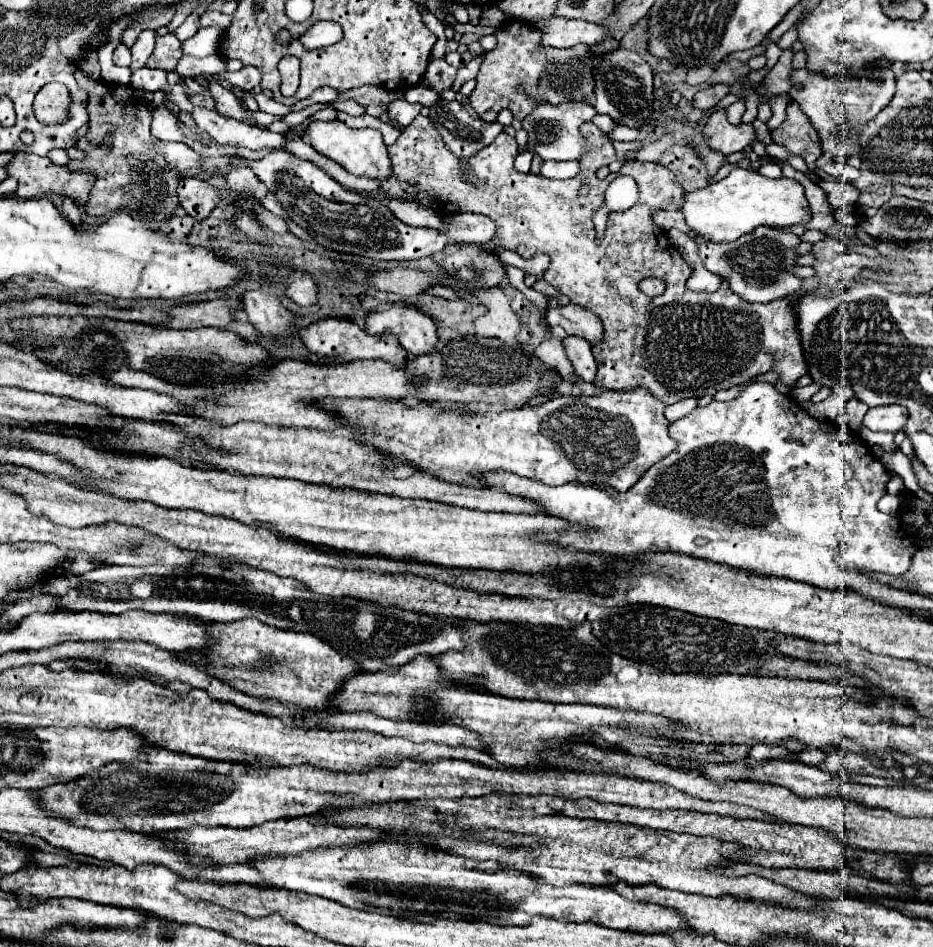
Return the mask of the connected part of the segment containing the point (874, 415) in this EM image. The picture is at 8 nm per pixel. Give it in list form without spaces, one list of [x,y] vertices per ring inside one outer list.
[[[882,405],[872,407],[864,415],[864,427],[882,433],[900,433],[908,423],[908,409],[902,405]]]

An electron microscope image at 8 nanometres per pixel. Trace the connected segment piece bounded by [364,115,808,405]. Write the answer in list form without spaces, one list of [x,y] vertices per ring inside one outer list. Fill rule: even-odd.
[[[418,115],[408,127],[402,129],[398,141],[388,145],[388,155],[392,161],[392,173],[384,179],[376,179],[380,189],[372,193],[364,193],[366,197],[376,197],[378,201],[412,201],[420,207],[428,207],[438,215],[454,215],[454,213],[482,213],[490,217],[498,227],[498,239],[494,245],[516,251],[522,259],[530,259],[534,255],[548,255],[550,267],[544,271],[544,281],[556,287],[562,295],[570,299],[570,303],[580,305],[594,315],[598,315],[604,323],[604,337],[600,343],[592,347],[594,359],[598,363],[598,375],[594,385],[612,391],[634,391],[638,387],[648,389],[662,403],[672,405],[686,397],[704,397],[714,395],[720,389],[730,389],[740,383],[748,383],[754,377],[774,369],[778,379],[786,387],[794,387],[794,383],[808,373],[804,367],[804,357],[800,355],[800,341],[796,339],[796,323],[792,323],[792,313],[788,311],[788,303],[792,299],[782,299],[776,303],[744,303],[738,295],[732,295],[724,281],[720,289],[712,295],[700,295],[686,291],[686,279],[690,275],[690,267],[678,255],[676,247],[668,243],[666,231],[660,231],[650,219],[654,209],[666,209],[676,199],[684,195],[682,187],[674,185],[674,173],[660,163],[644,163],[644,161],[626,161],[618,173],[610,173],[606,179],[598,179],[596,171],[602,165],[610,165],[614,161],[614,147],[606,133],[602,133],[592,121],[584,123],[584,135],[590,141],[588,155],[584,157],[584,177],[578,175],[574,179],[548,179],[544,175],[534,173],[518,173],[514,169],[514,159],[518,155],[516,139],[500,133],[488,147],[484,147],[476,157],[470,159],[472,169],[478,175],[478,183],[470,185],[460,175],[460,163],[452,157],[450,151],[438,141],[436,129],[432,121],[424,115]],[[618,175],[630,175],[636,179],[640,187],[640,203],[628,211],[610,213],[606,237],[600,245],[594,243],[596,231],[592,225],[592,215],[604,207],[604,191],[606,183],[614,181]],[[588,181],[592,189],[586,195],[580,195],[580,183]],[[648,277],[658,277],[666,283],[664,295],[648,297],[638,289],[638,283]]]

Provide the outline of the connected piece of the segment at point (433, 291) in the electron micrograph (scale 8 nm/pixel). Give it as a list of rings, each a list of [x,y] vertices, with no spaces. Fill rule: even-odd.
[[[432,285],[430,289],[426,290],[426,293],[434,296],[443,297],[449,300],[454,300],[459,297],[459,294],[456,290],[442,285]]]

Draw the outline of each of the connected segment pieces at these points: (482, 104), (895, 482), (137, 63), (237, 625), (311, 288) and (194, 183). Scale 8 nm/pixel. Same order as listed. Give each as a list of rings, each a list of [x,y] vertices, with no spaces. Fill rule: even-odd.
[[[508,19],[498,27],[496,47],[484,55],[476,89],[472,91],[470,105],[486,121],[496,121],[500,109],[510,109],[516,119],[524,119],[538,105],[560,105],[566,101],[594,101],[594,67],[602,59],[588,45],[558,49],[542,43],[542,33],[530,23]]]
[[[890,473],[890,481],[888,481],[888,493],[890,495],[900,495],[904,491],[904,479],[898,473]]]
[[[142,31],[140,33],[140,37],[136,39],[136,43],[130,49],[132,51],[132,65],[130,65],[130,69],[142,69],[146,65],[148,57],[154,51],[154,39],[156,39],[154,31]]]
[[[242,619],[234,623],[214,623],[216,631],[220,631],[220,639],[224,639],[224,647],[210,647],[204,649],[208,659],[212,659],[212,671],[210,675],[226,681],[238,691],[244,691],[248,695],[260,697],[260,699],[280,699],[294,703],[302,709],[328,709],[326,699],[334,691],[338,691],[340,683],[348,677],[354,675],[356,671],[362,671],[354,659],[348,659],[348,655],[340,655],[340,651],[332,649],[328,643],[318,639],[316,635],[310,633],[296,633],[296,631],[286,631],[278,627],[270,627],[266,623],[258,623],[256,619]]]
[[[292,273],[288,279],[288,295],[292,301],[308,307],[316,303],[316,283],[310,275]]]
[[[198,177],[182,179],[178,187],[178,197],[180,197],[180,205],[194,219],[206,219],[222,199],[212,185],[208,185]]]

